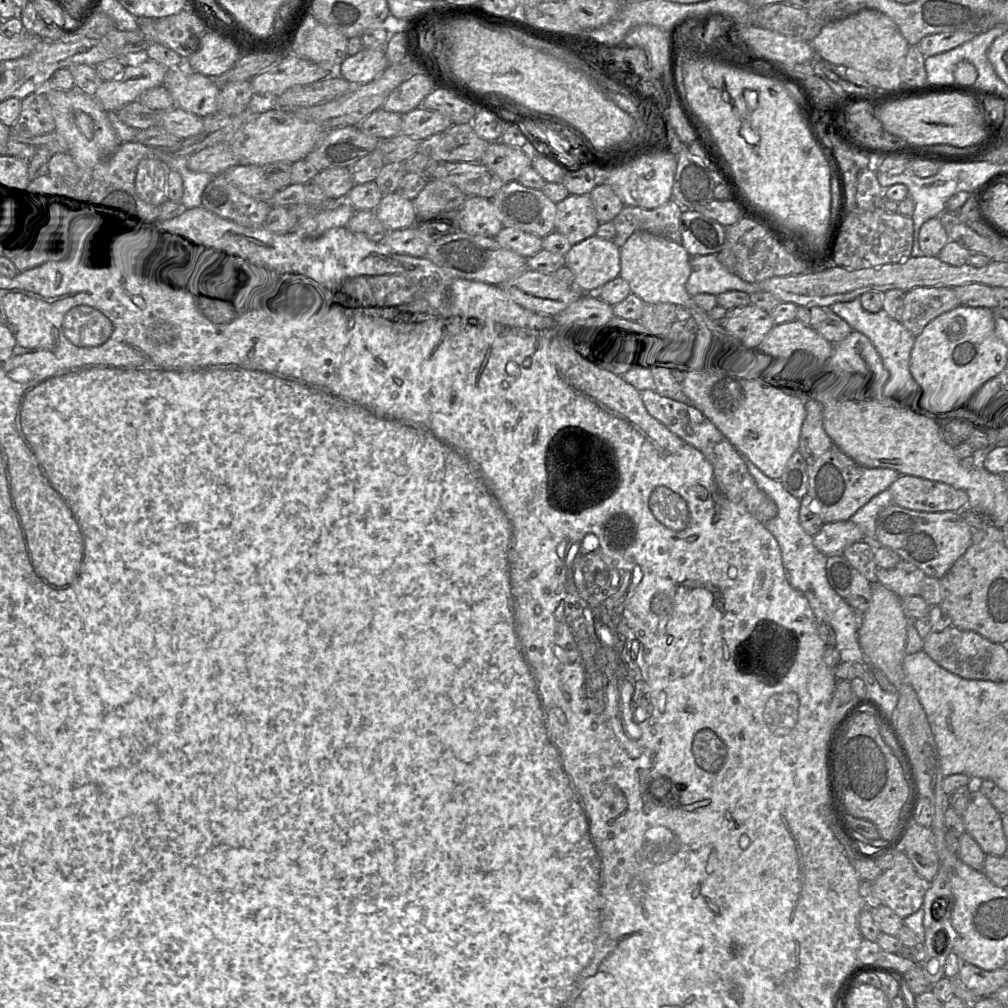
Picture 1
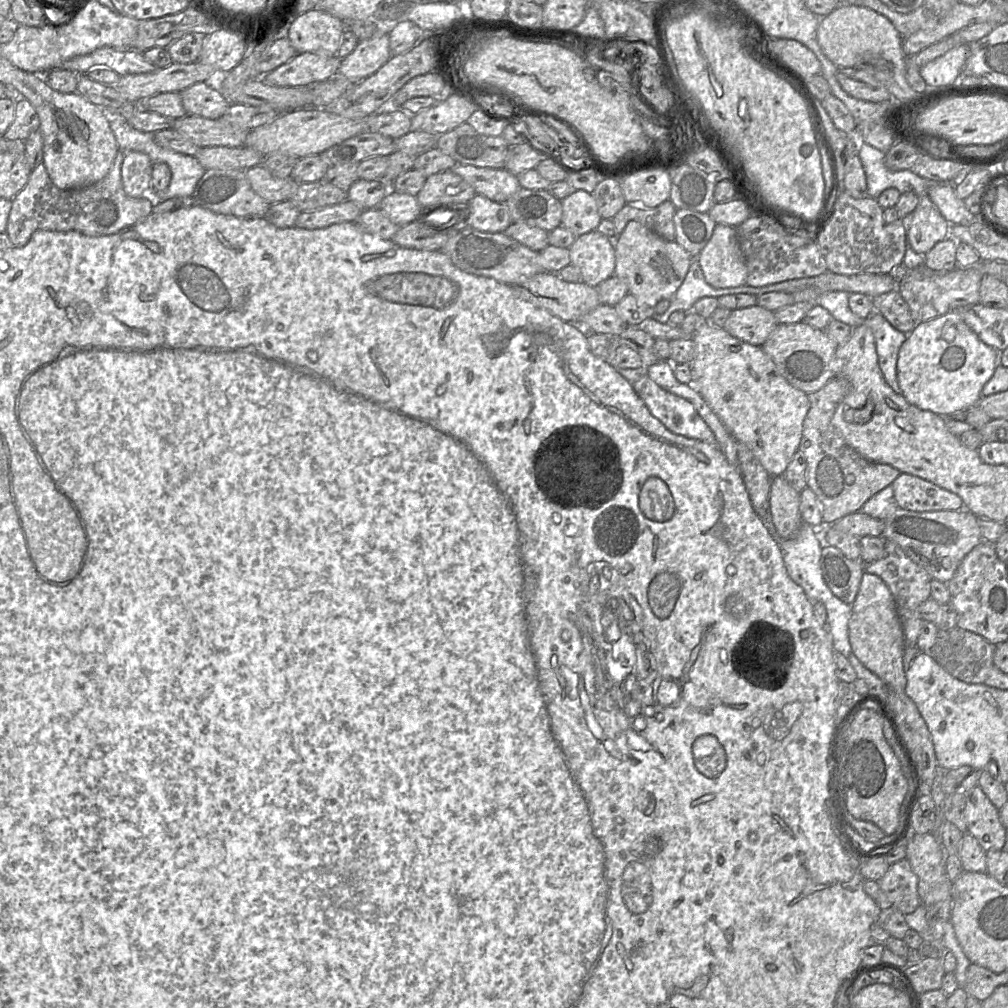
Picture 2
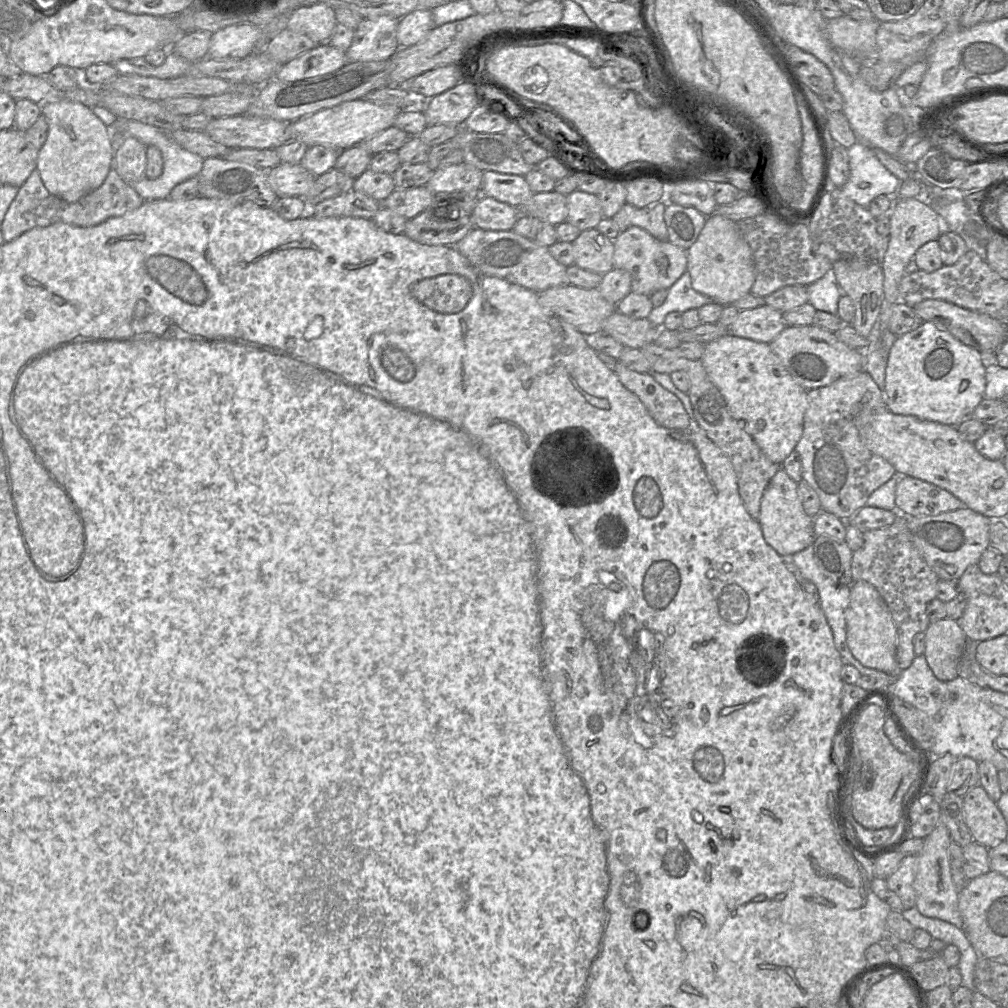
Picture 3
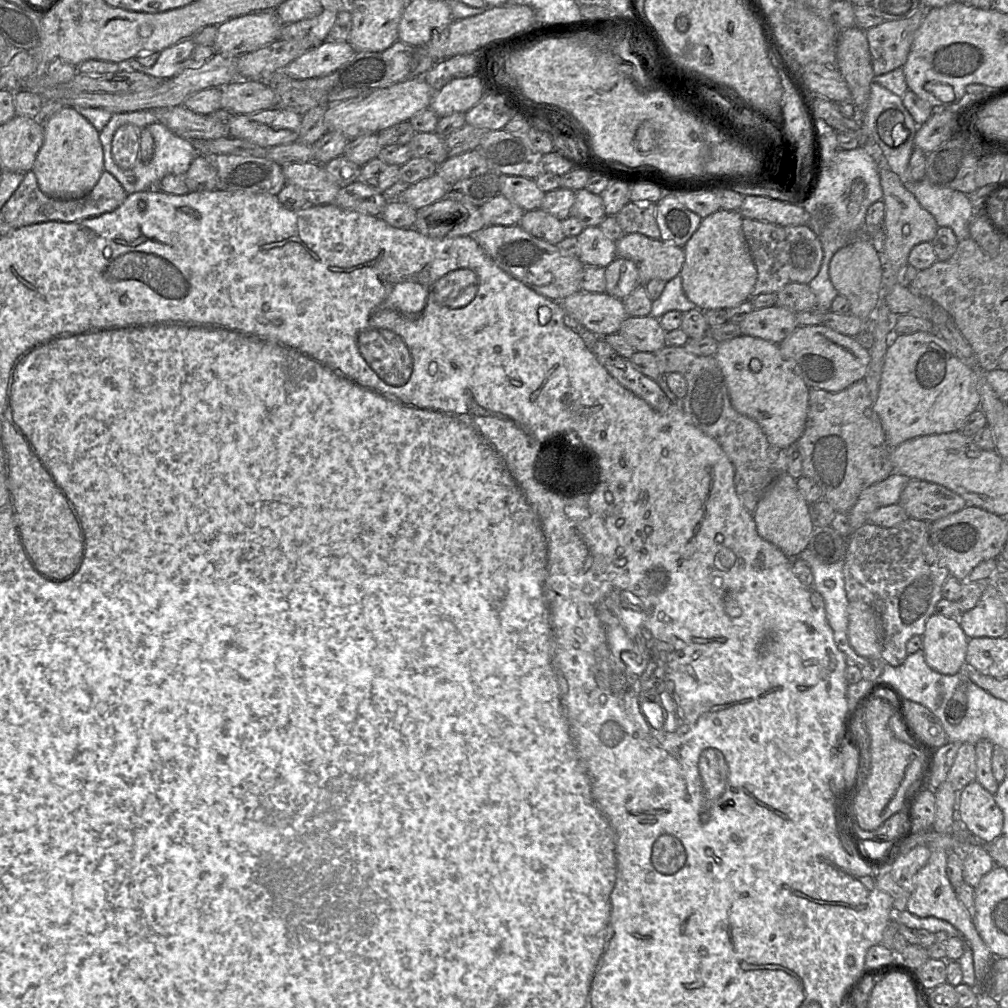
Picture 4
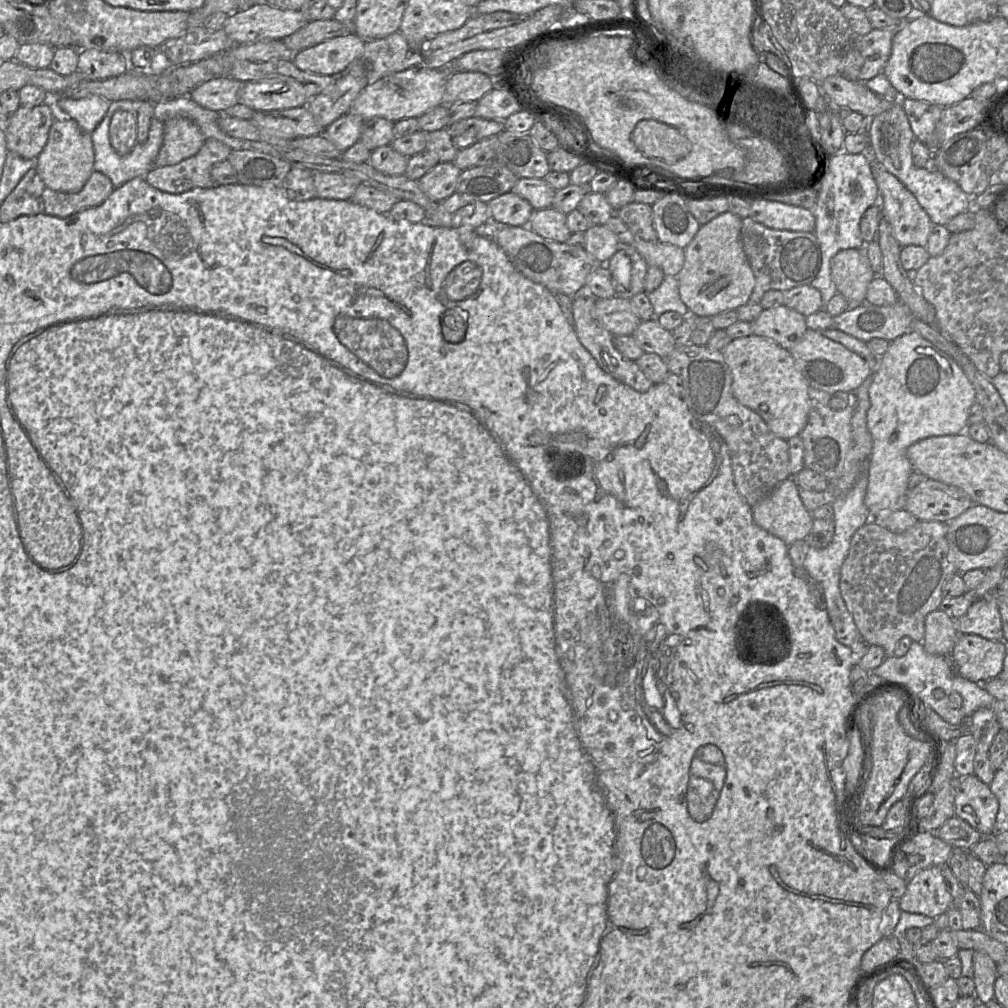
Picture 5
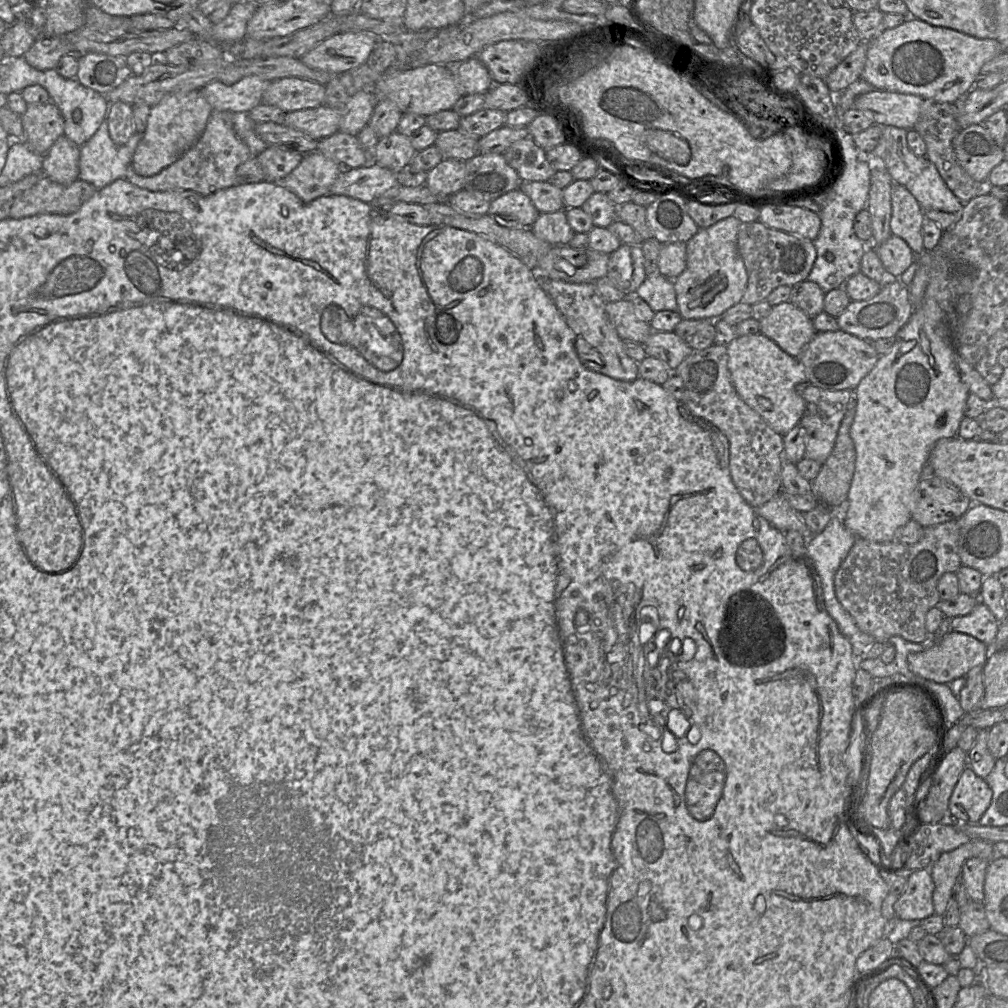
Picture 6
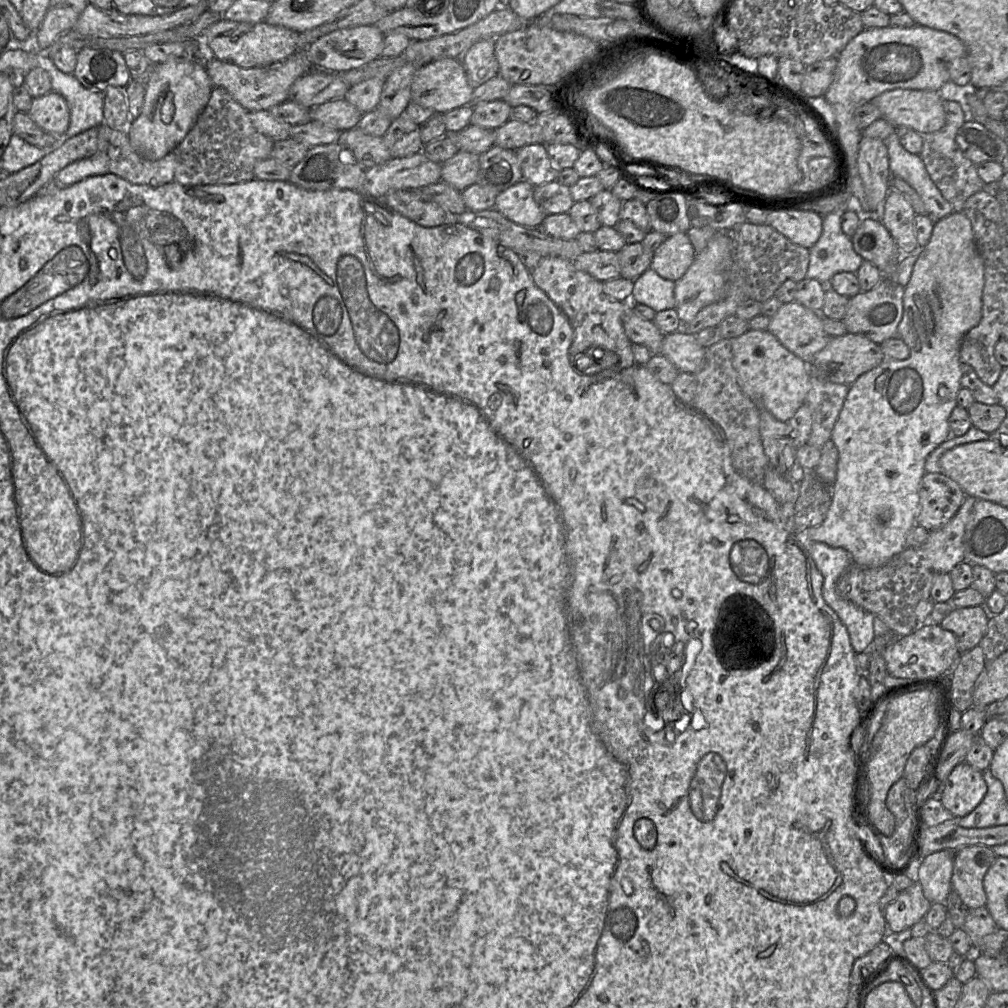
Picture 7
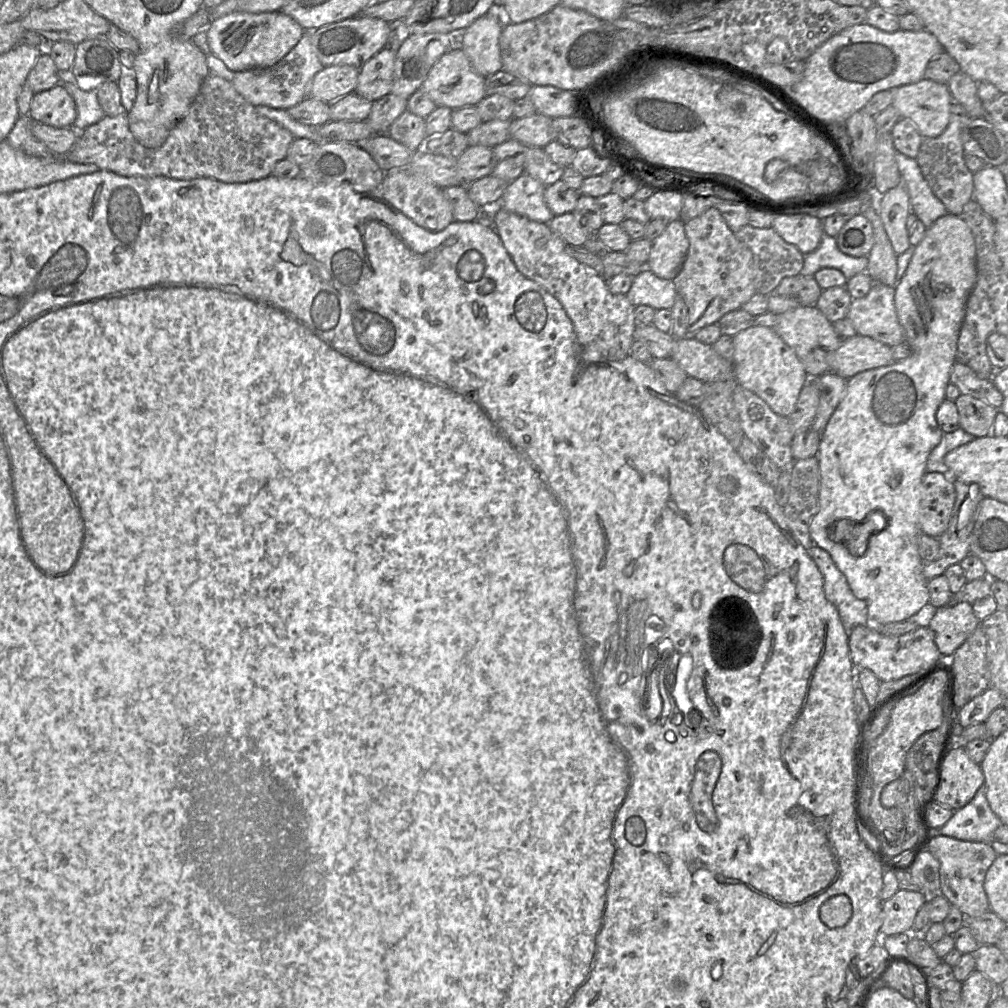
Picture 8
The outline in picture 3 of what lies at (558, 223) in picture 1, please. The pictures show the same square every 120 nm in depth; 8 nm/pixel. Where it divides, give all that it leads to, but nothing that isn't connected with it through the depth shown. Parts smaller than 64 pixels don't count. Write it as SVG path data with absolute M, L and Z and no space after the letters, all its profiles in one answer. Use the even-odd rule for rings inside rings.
M576 189L567 195L567 221L581 231L596 228L603 217L601 203L596 194Z

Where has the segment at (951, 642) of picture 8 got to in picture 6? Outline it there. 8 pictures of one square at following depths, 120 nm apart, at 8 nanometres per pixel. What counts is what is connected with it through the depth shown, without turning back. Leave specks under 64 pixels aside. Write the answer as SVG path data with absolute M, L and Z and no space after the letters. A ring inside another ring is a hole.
M978 602L971 613L951 619L952 631L968 634L987 646L992 646L999 629L998 620L990 609Z

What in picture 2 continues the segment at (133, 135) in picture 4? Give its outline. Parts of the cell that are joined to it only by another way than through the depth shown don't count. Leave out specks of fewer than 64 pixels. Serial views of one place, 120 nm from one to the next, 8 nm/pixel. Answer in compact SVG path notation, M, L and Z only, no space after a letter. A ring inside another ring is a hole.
M129 151L125 154L121 168L124 192L134 198L151 194L153 162L142 152Z

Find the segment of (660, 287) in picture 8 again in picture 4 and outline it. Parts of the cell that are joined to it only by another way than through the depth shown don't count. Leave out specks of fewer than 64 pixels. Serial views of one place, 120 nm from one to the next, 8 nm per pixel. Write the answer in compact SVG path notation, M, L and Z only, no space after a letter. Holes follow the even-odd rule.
M677 275L666 282L661 296L652 302L650 316L660 319L669 311L677 310L685 314L695 308L696 305L687 298L683 291L681 276Z

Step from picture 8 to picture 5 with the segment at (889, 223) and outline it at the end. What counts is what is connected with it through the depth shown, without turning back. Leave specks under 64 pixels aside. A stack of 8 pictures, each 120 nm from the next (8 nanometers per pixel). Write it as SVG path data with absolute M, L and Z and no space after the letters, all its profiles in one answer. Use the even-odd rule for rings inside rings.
M870 143L862 153L869 162L872 175L879 190L880 201L878 204L881 207L883 216L891 225L896 241L901 247L914 245L926 248L929 234L934 225L929 215L921 207L911 191L909 191L899 179L885 169L883 164L877 159Z

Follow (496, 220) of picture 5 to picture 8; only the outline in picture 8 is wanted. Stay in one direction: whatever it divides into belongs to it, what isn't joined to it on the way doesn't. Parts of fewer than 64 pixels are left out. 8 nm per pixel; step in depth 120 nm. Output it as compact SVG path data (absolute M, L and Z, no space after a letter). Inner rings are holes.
M523 173L510 182L499 205L532 221L548 223L555 215L544 200L546 186Z

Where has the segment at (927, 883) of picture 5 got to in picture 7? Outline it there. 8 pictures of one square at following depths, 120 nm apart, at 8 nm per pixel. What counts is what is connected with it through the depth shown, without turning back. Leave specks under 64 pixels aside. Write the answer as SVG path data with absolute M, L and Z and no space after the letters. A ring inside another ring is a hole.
M918 882L898 892L896 899L883 910L888 932L902 932L925 917L931 903L925 898Z

